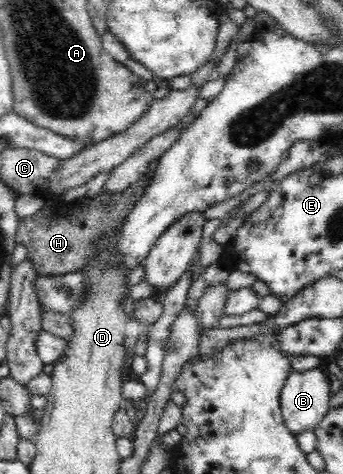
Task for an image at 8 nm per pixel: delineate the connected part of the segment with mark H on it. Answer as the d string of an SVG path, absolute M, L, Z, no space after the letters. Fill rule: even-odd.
M159 158L151 161L144 175L121 193L115 195L101 193L99 197L89 198L76 205L58 200L29 217L21 218L16 240L27 248L28 258L37 273L43 277L53 277L80 271L93 251L93 243L109 234L109 231L113 231L115 226L123 225L123 221L131 213L134 205L141 200L150 182L149 175L152 177L155 174L153 171L157 171L158 161Z

